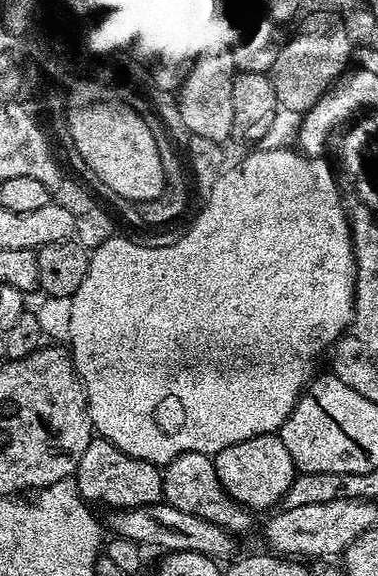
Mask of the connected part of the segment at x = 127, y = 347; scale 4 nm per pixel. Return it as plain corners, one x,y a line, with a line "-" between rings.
289,147
253,149
249,156
238,165
234,171
222,170
217,176
215,185
204,196
205,204
201,207
201,212
193,219
193,224
186,229
185,235
178,237
174,243
169,243
166,247
144,247
141,243
132,243
129,239
119,239
112,237
102,239
96,244
97,248
92,248
89,256
89,268
87,277
83,277
83,285
71,296
73,304
71,305
71,325
69,326
68,346
71,348
73,356
73,365
77,368
77,377
81,380
81,386
85,388
85,400
89,402
89,416
93,422
94,432
100,438
109,443
115,444
123,453
127,453
136,459
142,459
148,463
164,465
171,462
177,455
191,453
201,453
207,456
214,456
227,445
235,445
239,441
247,441
252,435
271,435
280,432
281,426
285,424
285,419
293,411
293,406
297,403
297,398
302,391
309,386
314,378
315,370
313,366
317,363
317,358
321,355
321,350
332,348
337,340
344,335
349,327
349,322
353,320
353,288
357,281
357,264
353,258
353,232
351,230
351,219
345,215
345,207
341,204
341,191
337,188
338,176
334,168
328,167
326,160
321,157
310,157
300,150
290,149

